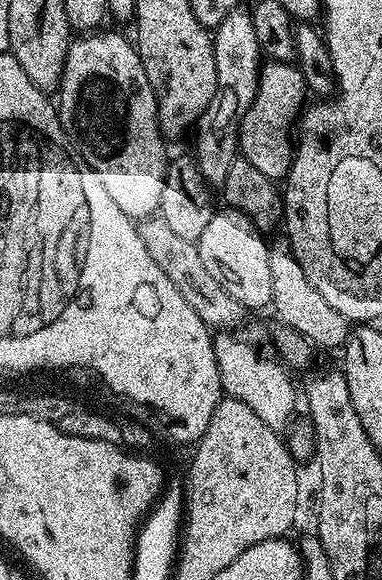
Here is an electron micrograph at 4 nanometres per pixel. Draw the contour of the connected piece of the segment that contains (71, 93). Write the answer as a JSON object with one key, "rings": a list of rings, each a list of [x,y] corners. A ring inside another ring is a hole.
{"rings":[[[94,30],[89,34],[79,35],[70,41],[70,49],[67,50],[67,57],[64,58],[63,72],[59,78],[58,89],[56,91],[58,121],[64,130],[64,134],[70,139],[70,143],[74,145],[75,152],[81,154],[82,161],[94,171],[96,178],[100,178],[100,182],[103,184],[104,190],[108,190],[108,195],[111,196],[112,202],[116,202],[116,206],[120,206],[120,210],[124,210],[124,214],[128,214],[131,220],[141,222],[147,216],[153,216],[158,211],[158,207],[160,206],[160,190],[163,189],[164,174],[166,173],[168,163],[168,155],[166,156],[165,150],[162,149],[164,137],[158,126],[158,103],[154,97],[152,86],[148,82],[148,74],[144,74],[144,66],[138,57],[137,47],[131,41],[129,44],[118,32],[102,31]]]}

